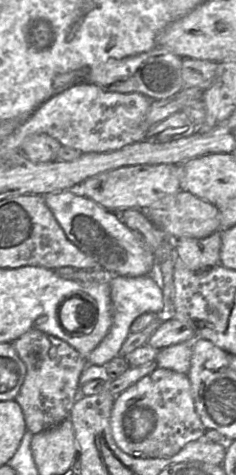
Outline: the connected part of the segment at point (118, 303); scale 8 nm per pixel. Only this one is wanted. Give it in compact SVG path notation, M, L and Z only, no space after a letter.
M152 274L139 277L112 275L108 277L107 281L110 286L112 303L112 324L106 336L88 356L88 363L92 365L105 365L120 355L121 347L130 333L130 326L138 316L147 312L156 315L170 314L167 313L162 290L155 282Z

